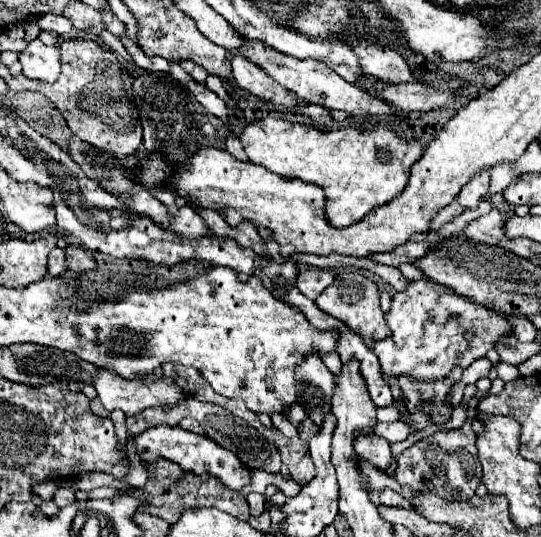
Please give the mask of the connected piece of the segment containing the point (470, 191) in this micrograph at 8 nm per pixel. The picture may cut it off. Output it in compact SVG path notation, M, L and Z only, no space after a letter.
M481 170L473 174L473 178L461 188L457 200L467 208L475 208L481 202L483 194L487 194L487 186L489 186L489 170Z

